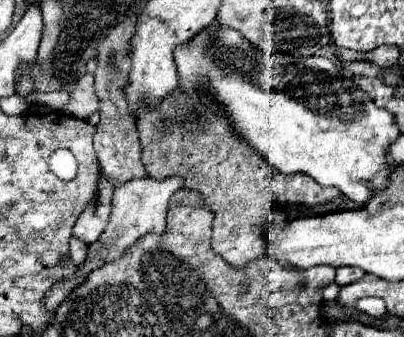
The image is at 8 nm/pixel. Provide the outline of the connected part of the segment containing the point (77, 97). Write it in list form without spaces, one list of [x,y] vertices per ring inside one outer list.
[[[84,74],[84,78],[80,78],[78,86],[74,88],[74,92],[70,96],[72,96],[70,104],[64,108],[64,112],[68,112],[70,116],[88,119],[92,112],[98,110],[98,96],[94,94],[94,76],[92,74]]]

